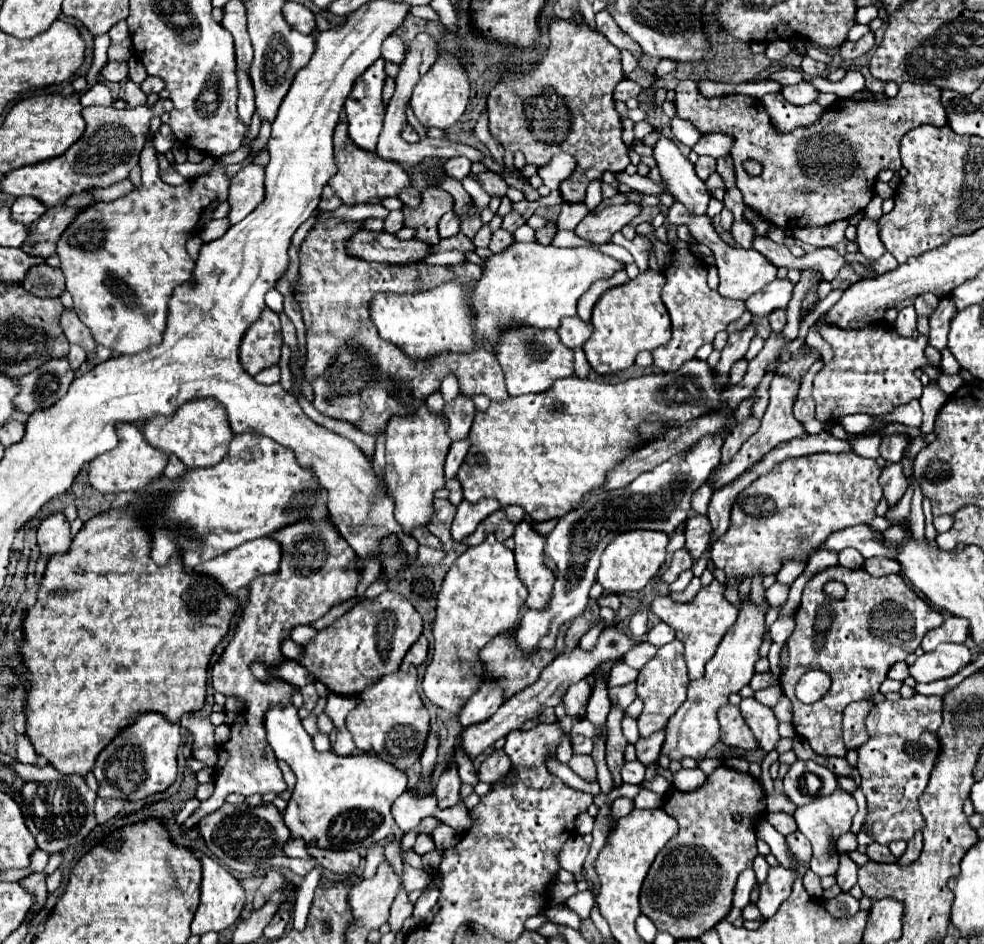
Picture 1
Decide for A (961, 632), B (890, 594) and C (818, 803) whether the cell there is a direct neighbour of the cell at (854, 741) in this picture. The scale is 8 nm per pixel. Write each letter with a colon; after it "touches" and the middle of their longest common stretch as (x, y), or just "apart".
A: apart
B: touches (841, 720)
C: apart

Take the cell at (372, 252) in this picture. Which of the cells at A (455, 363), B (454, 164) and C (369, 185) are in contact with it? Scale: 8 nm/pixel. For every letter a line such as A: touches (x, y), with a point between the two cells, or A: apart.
A: touches (374, 261)
B: apart
C: apart

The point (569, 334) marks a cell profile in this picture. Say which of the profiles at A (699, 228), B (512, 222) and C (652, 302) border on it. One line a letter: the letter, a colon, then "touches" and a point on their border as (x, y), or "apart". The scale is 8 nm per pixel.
A: apart
B: apart
C: touches (591, 334)

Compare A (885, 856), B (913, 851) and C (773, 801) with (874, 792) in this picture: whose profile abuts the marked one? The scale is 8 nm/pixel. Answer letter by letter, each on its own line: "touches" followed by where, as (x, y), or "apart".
A: touches (880, 843)
B: touches (912, 835)
C: apart

